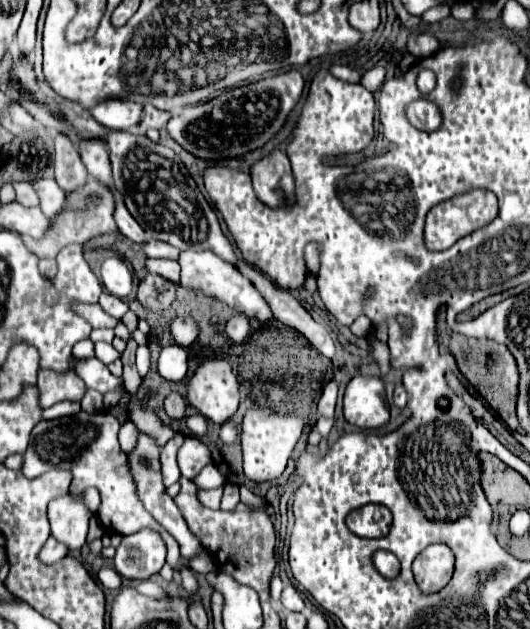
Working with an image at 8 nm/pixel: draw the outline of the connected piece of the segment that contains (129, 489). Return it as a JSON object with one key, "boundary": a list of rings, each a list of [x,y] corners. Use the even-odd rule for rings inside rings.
{"boundary":[[[79,411],[77,415],[53,419],[53,421],[39,421],[35,429],[31,431],[31,441],[25,451],[25,461],[23,461],[23,473],[33,479],[51,467],[65,467],[73,473],[73,483],[71,483],[71,493],[81,493],[85,487],[97,487],[101,493],[101,507],[97,511],[97,517],[107,529],[113,529],[121,535],[131,535],[137,529],[149,527],[163,535],[163,541],[167,543],[167,563],[171,567],[179,565],[179,543],[137,503],[135,497],[135,487],[133,479],[129,479],[129,469],[127,469],[127,454],[121,451],[119,441],[117,441],[117,431],[121,423],[111,415],[109,411],[97,411],[97,413],[87,413]]]}

